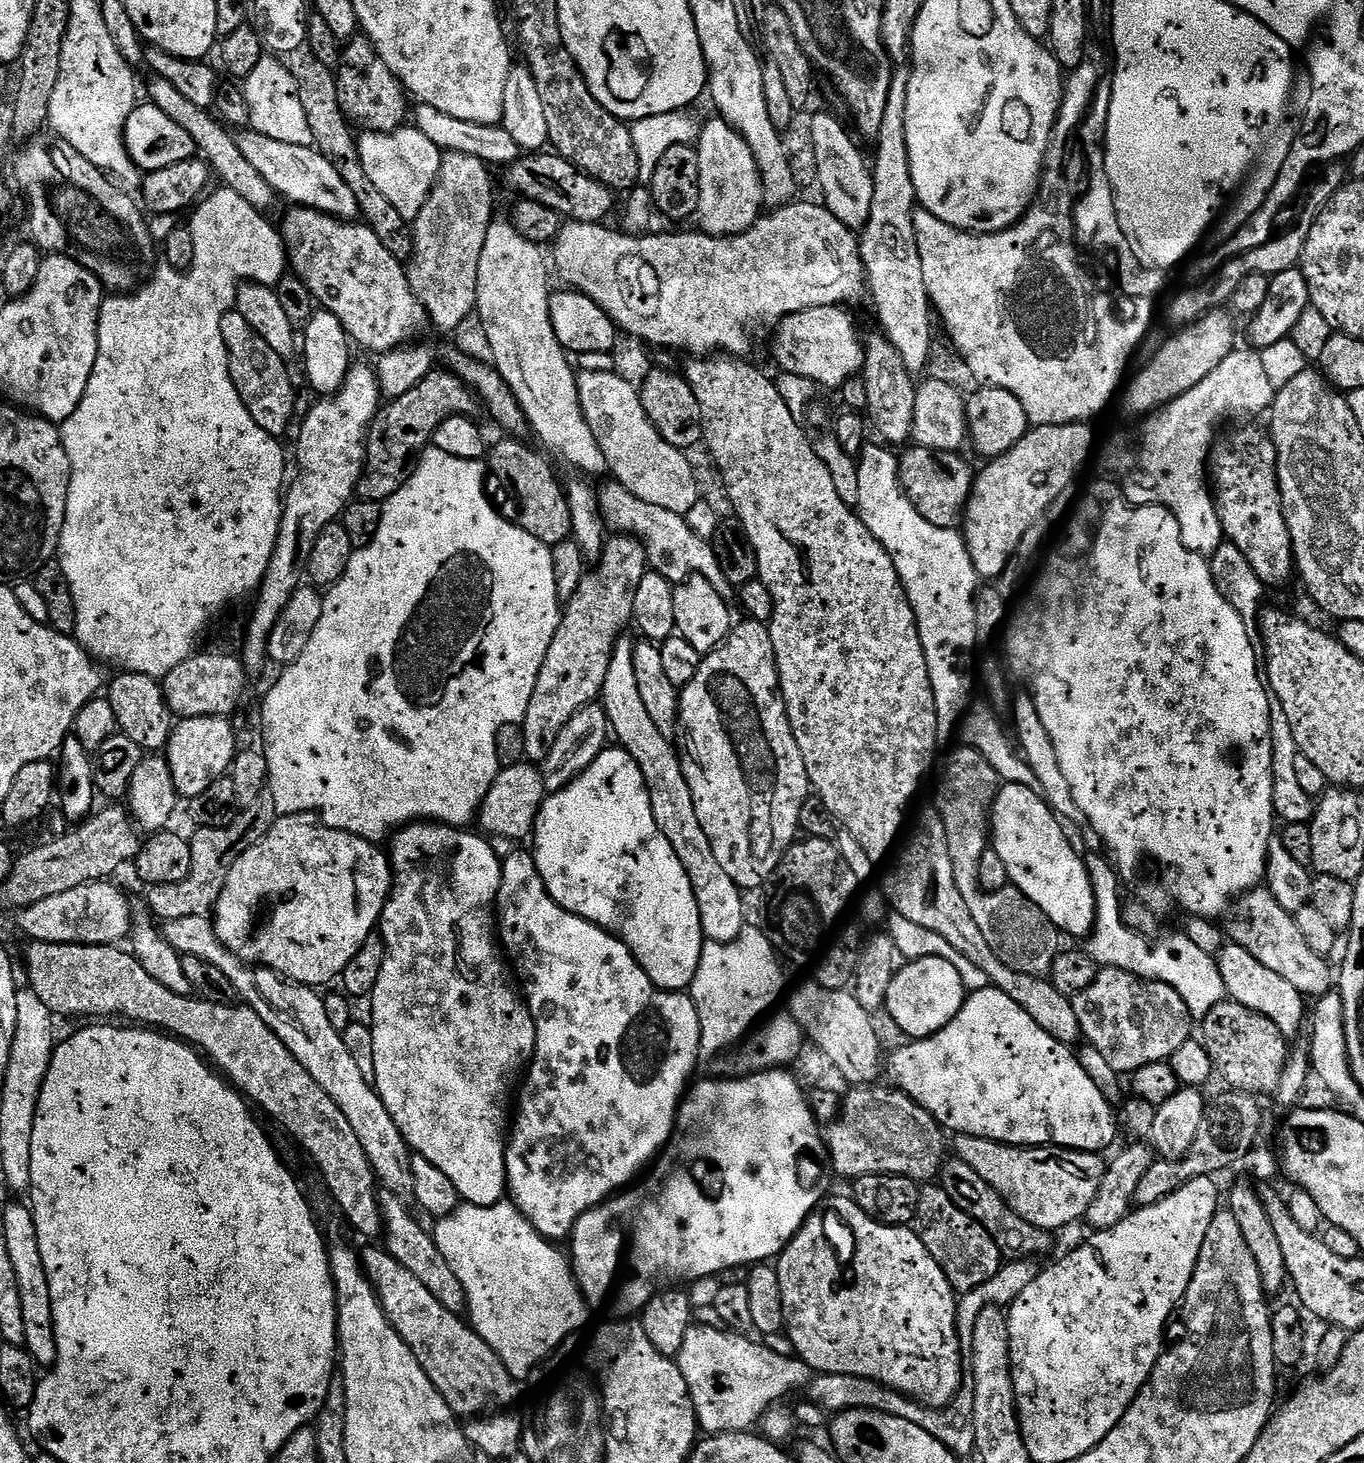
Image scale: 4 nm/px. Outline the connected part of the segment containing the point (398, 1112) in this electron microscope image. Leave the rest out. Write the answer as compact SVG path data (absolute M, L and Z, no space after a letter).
M413 822L405 824L391 837L392 895L386 902L378 925L378 935L384 939L388 957L386 962L382 962L378 982L370 997L372 1003L370 1027L374 1042L374 1074L371 1079L374 1081L377 1094L393 1116L398 1130L403 1134L411 1151L417 1156L426 1158L426 1162L438 1166L438 1170L442 1170L442 1174L446 1174L446 1178L454 1182L454 1190L458 1190L461 1201L485 1208L501 1203L506 1196L504 1149L506 1133L510 1128L510 1105L514 1100L514 1089L525 1071L526 1062L531 1061L536 1052L536 1023L521 989L513 981L513 985L508 981L509 969L506 967L501 945L498 943L496 895L502 878L501 857L499 855L496 857L495 850L487 844L489 841L483 835L475 836L468 831L472 830L443 822Z

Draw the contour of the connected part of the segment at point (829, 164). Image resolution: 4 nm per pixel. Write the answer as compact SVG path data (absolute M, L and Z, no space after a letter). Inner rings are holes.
M816 112L812 120L817 178L824 195L824 207L830 209L834 218L847 228L862 230L868 225L870 206L874 202L873 169L868 160L864 161L859 146L852 141L853 133L844 129L838 117L828 112Z

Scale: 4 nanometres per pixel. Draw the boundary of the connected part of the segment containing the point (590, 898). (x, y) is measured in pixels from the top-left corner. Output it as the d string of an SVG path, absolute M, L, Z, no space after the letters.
M605 747L585 772L573 778L562 791L551 793L545 799L536 816L530 844L533 844L531 853L536 859L538 874L558 906L617 936L661 992L691 989L706 943L702 918L698 914L698 898L694 898L694 886L690 886L686 866L682 866L678 854L674 854L670 838L666 838L666 834L658 830L658 822L654 822L646 778L642 778L638 762L634 762L625 748Z

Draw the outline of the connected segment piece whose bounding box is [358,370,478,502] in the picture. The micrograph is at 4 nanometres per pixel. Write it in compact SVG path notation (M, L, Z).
M443 371L429 372L414 390L406 390L406 394L389 399L372 419L368 427L366 467L360 478L359 499L383 502L392 497L404 485L414 457L433 443L440 424L449 416L471 417L472 411L478 408L476 393L455 372Z

